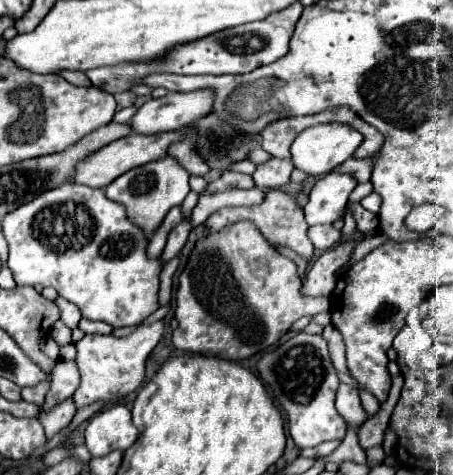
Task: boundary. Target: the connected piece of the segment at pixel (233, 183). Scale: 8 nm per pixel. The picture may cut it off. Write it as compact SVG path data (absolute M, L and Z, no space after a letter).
M233 170L223 172L215 182L211 182L201 194L215 194L215 192L223 192L229 188L253 188L253 178L247 174L239 174Z

